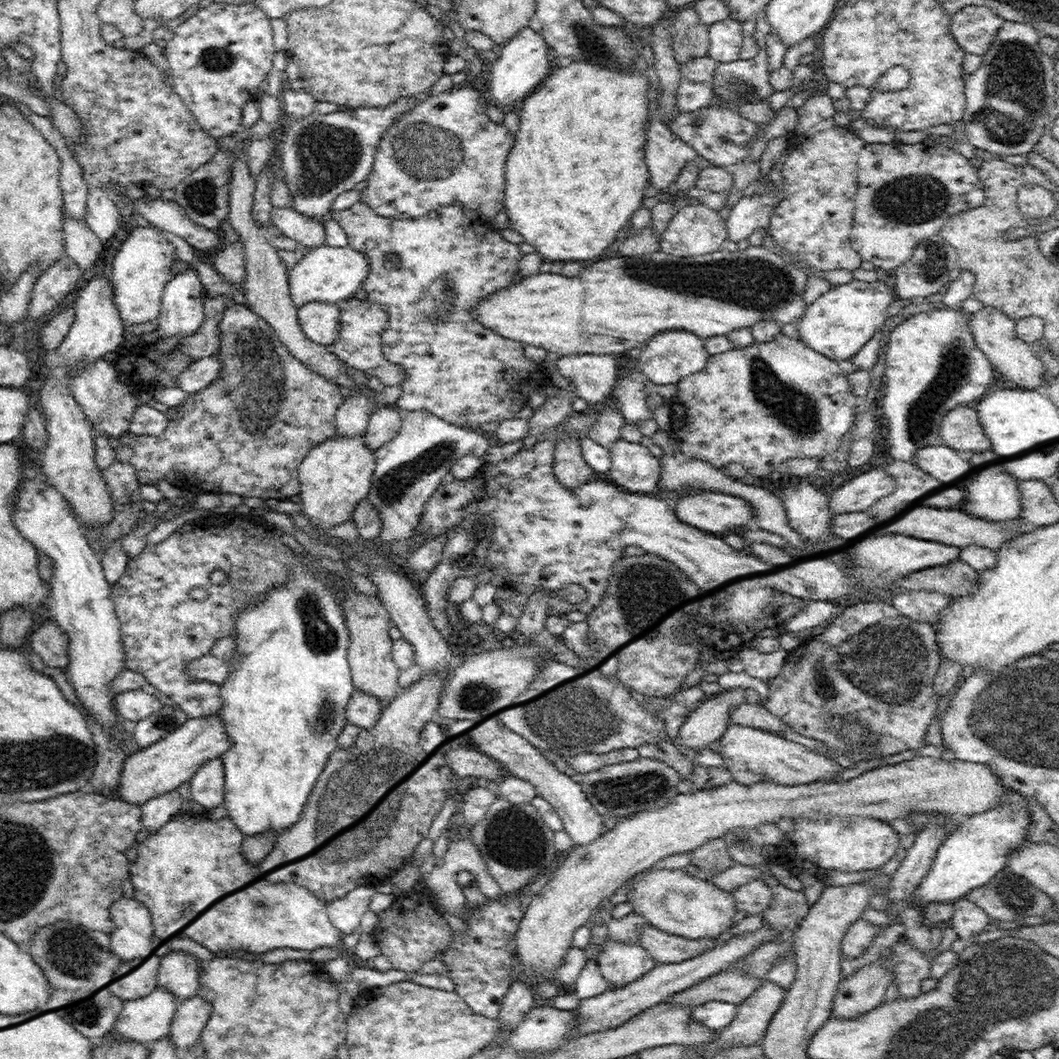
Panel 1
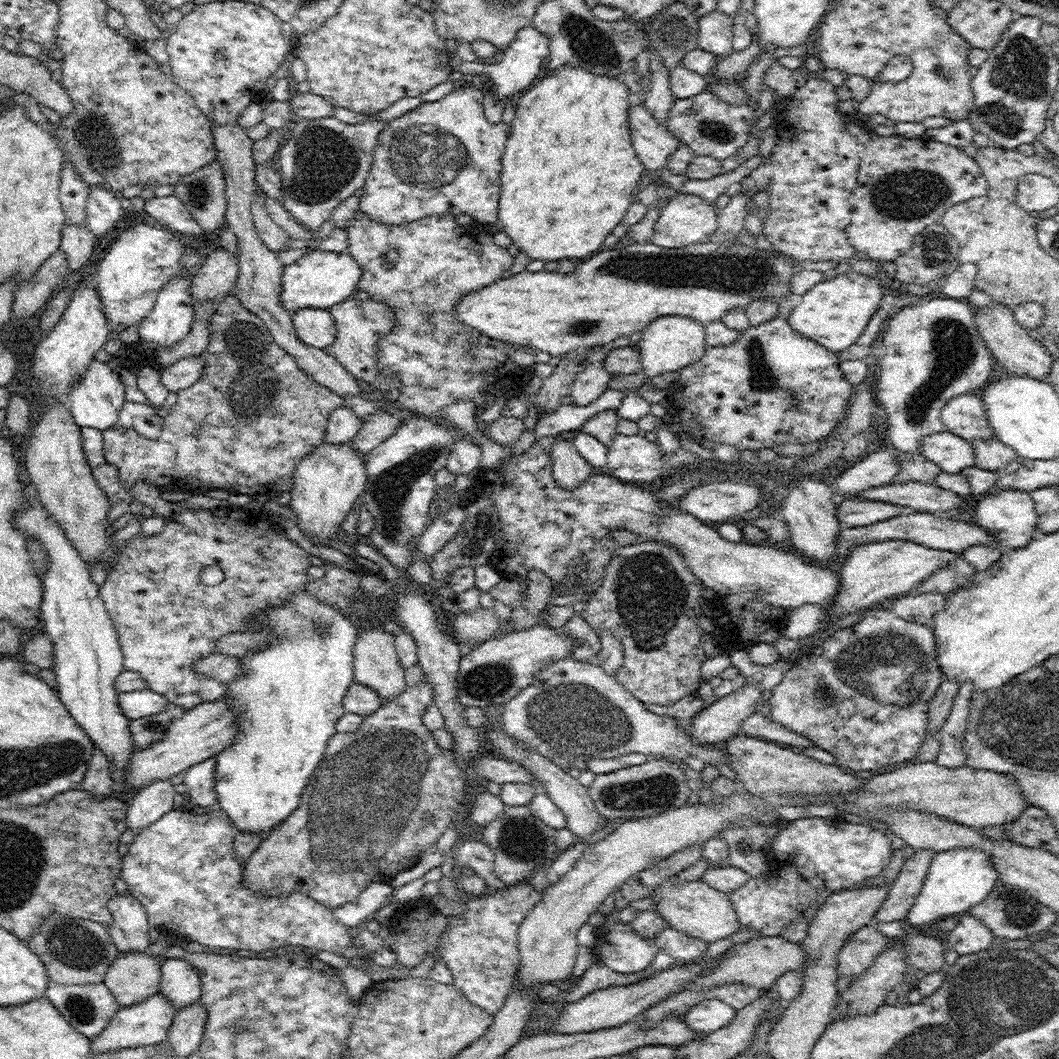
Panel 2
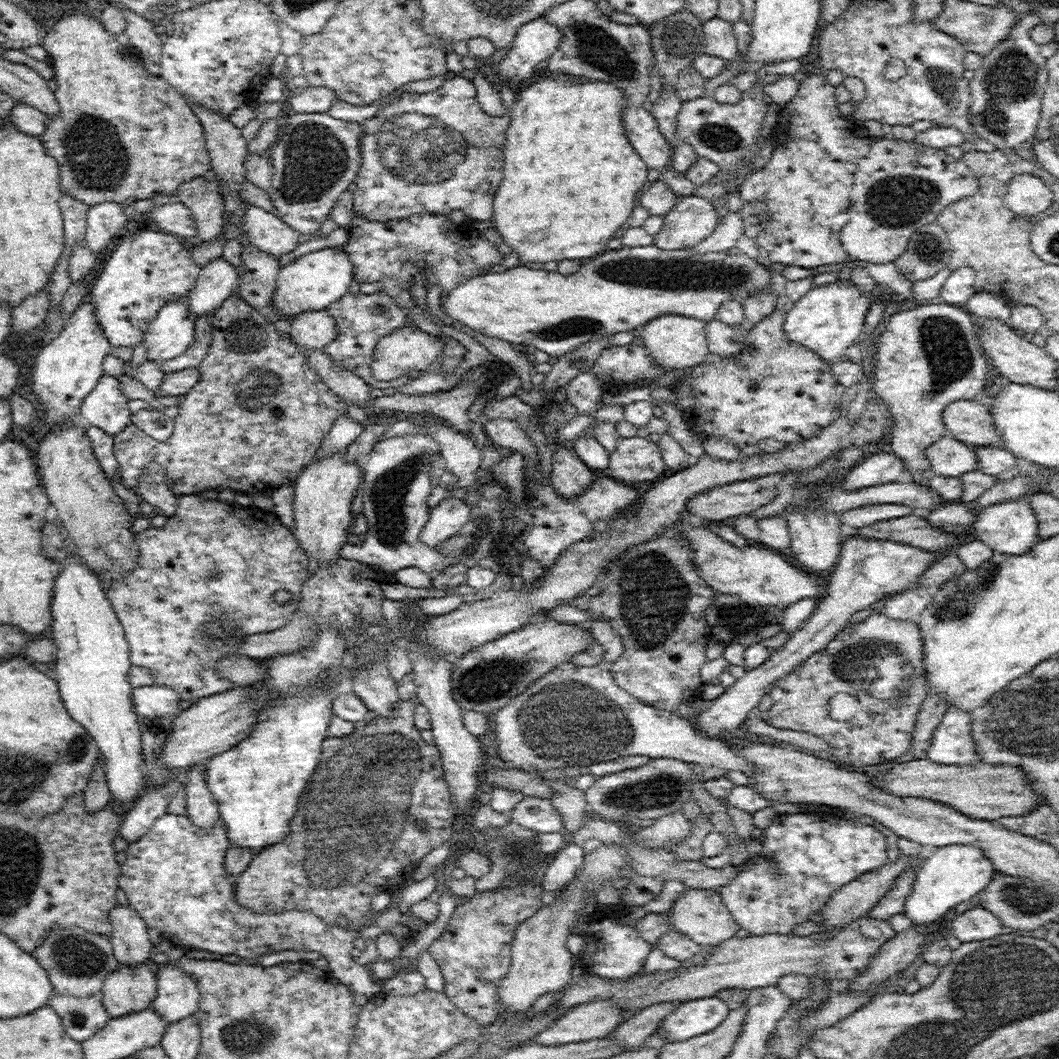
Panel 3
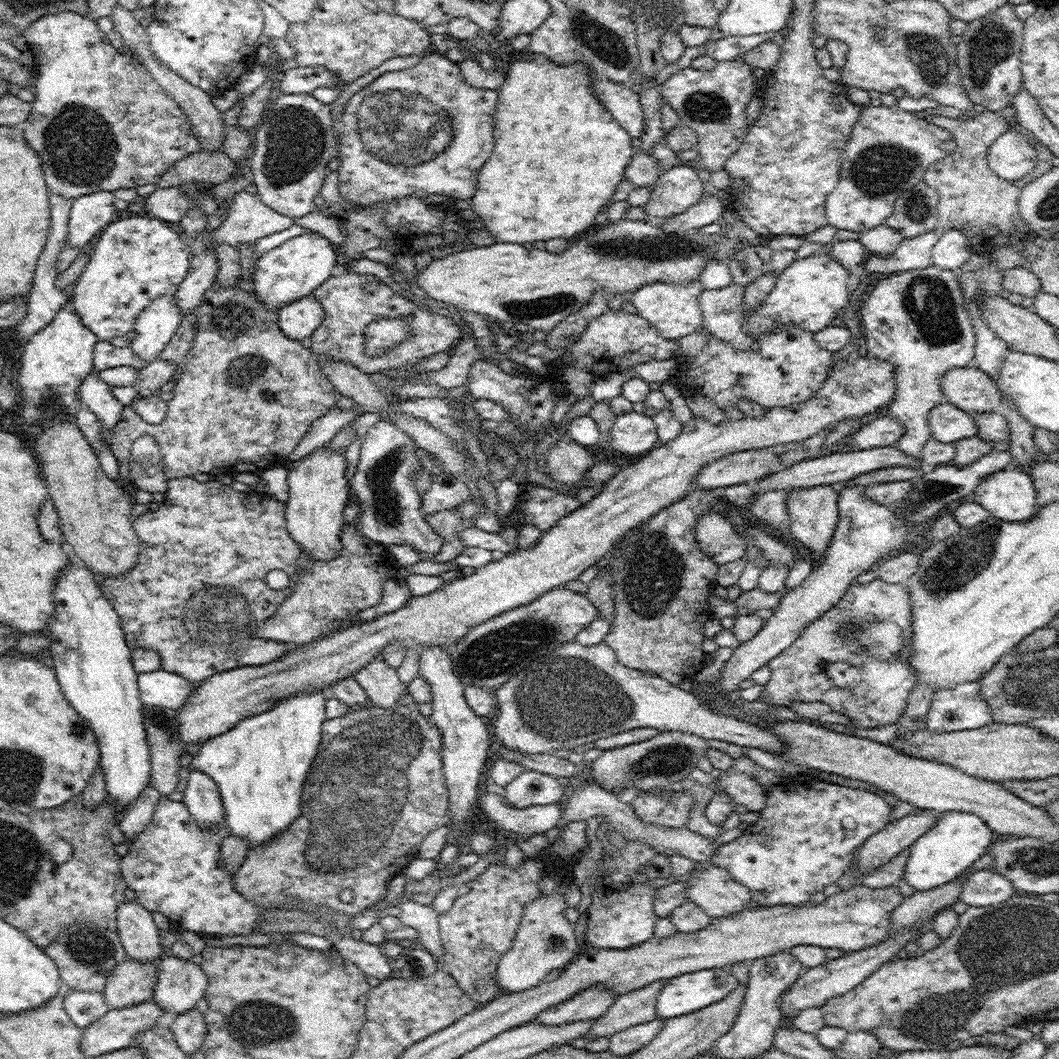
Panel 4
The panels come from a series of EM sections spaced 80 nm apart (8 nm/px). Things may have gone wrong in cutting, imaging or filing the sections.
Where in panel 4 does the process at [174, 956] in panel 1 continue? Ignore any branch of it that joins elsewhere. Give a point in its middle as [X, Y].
[181, 986]

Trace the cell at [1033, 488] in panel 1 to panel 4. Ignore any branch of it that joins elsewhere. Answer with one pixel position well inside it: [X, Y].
[1055, 482]

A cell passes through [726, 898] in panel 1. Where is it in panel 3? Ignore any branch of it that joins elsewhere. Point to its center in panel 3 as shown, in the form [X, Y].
[699, 914]

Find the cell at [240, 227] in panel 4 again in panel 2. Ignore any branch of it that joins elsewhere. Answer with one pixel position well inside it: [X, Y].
[276, 238]

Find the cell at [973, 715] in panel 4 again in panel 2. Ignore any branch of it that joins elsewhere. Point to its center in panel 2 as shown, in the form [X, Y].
[952, 754]

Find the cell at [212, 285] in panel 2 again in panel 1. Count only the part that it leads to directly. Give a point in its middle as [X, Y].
[230, 262]

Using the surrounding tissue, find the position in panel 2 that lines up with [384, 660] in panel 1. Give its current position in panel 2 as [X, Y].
[389, 650]

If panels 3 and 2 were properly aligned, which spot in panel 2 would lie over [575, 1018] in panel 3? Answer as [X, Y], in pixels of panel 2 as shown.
[580, 1010]

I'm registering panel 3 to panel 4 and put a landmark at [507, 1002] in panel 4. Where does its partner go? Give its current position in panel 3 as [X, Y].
[498, 1025]

